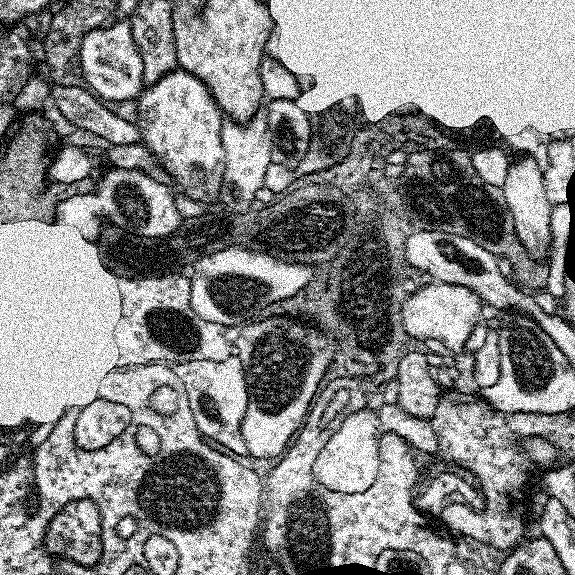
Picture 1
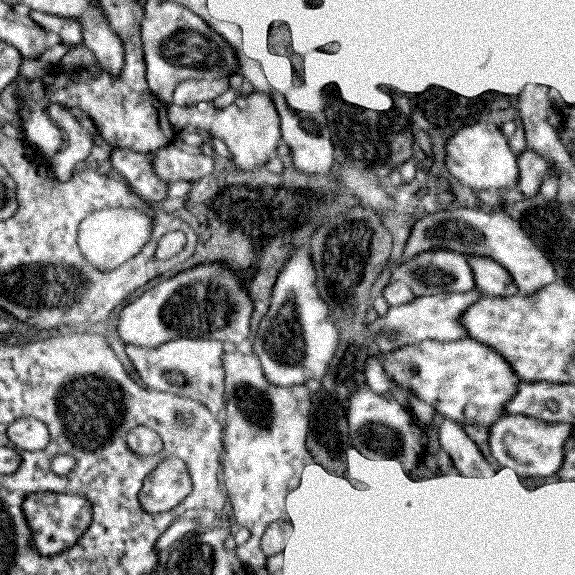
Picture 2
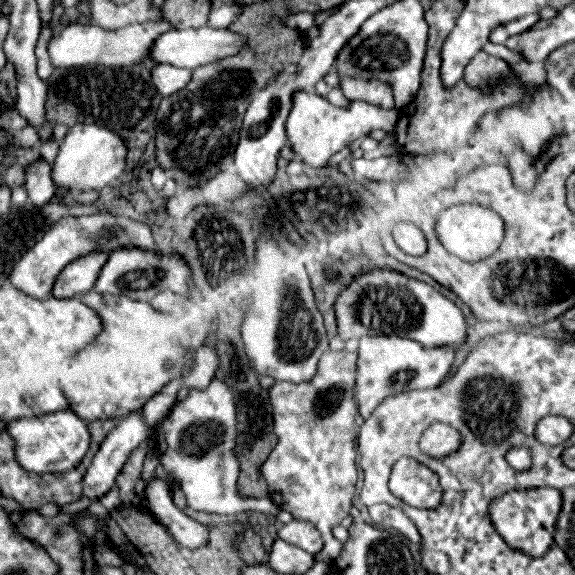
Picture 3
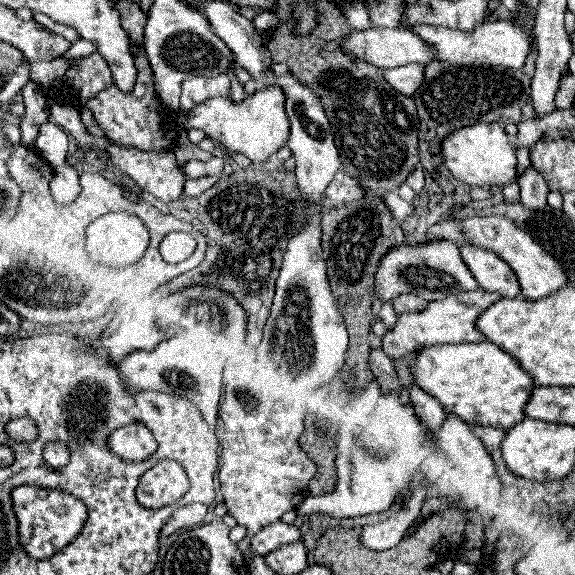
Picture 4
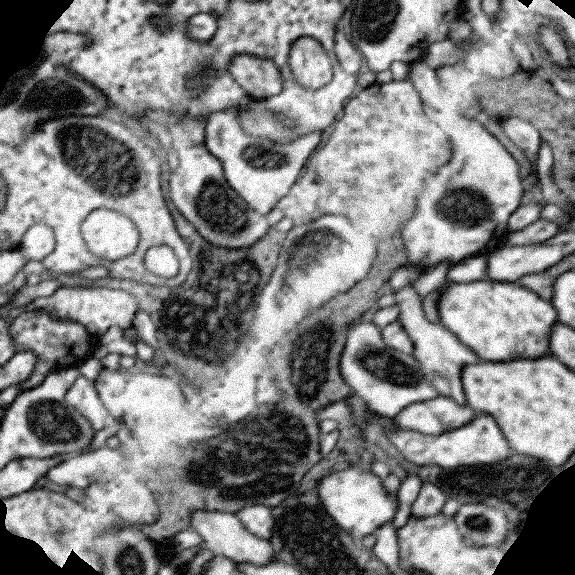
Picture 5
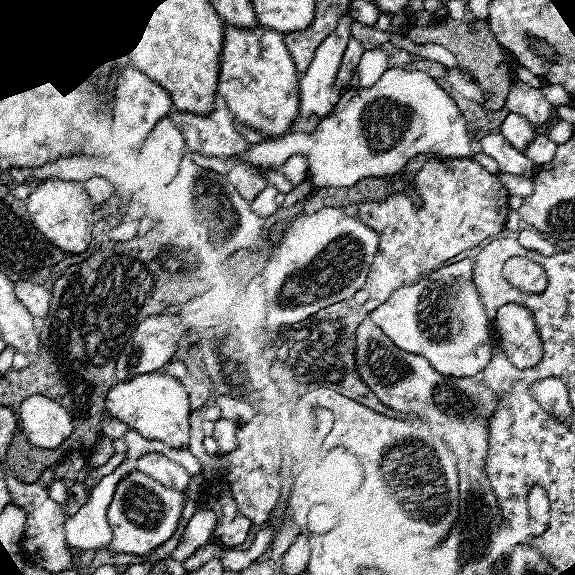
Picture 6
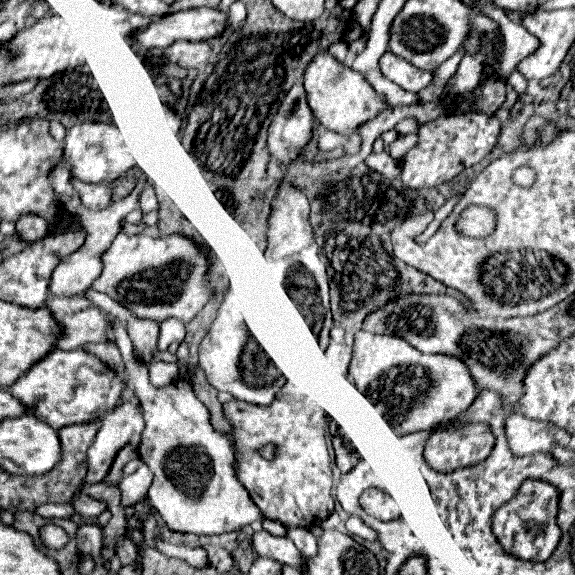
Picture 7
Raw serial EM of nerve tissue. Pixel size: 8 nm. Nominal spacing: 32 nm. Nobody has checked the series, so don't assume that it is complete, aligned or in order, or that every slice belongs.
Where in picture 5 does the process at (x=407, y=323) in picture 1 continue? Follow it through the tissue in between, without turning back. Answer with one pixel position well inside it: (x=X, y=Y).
(x=151, y=406)

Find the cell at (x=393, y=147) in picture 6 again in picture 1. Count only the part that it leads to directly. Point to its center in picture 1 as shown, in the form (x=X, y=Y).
(x=128, y=199)

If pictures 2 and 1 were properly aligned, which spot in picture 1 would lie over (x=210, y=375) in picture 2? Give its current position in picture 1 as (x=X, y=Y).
(x=206, y=370)

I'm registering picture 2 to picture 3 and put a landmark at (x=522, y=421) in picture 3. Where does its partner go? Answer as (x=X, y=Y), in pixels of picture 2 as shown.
(x=59, y=424)

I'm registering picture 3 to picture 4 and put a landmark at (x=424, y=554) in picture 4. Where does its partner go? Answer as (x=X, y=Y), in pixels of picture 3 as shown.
(x=151, y=555)

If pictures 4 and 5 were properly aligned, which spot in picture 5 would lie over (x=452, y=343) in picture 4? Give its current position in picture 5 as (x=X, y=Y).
(x=452, y=334)

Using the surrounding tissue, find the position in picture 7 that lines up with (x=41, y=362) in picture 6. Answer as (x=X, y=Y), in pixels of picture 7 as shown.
(x=252, y=24)

